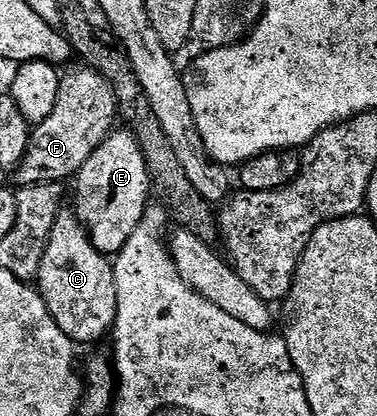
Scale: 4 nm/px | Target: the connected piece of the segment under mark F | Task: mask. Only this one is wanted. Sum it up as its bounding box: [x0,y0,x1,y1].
[17,78,119,187]

